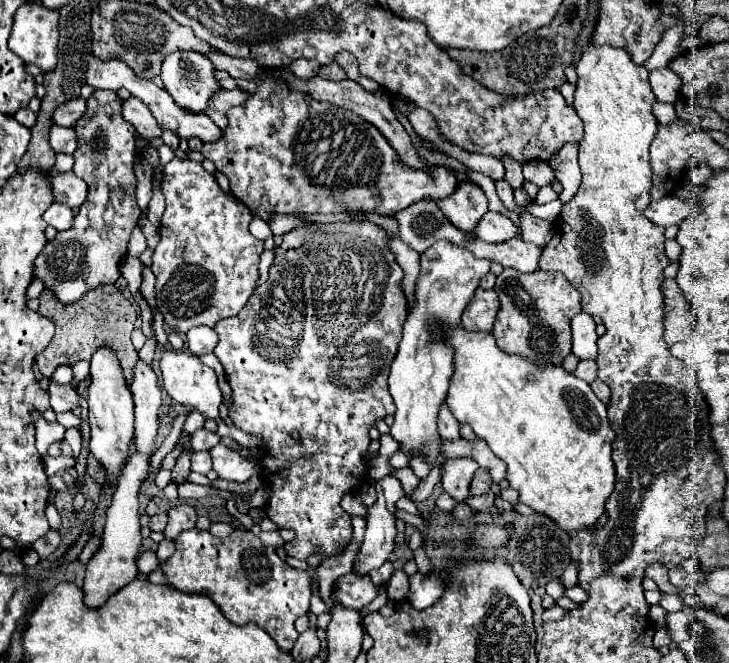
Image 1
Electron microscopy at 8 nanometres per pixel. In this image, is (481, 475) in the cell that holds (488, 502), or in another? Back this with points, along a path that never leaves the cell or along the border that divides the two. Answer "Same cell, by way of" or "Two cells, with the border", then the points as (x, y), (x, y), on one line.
Two cells, with the border (471, 495), (477, 496), (487, 494), (490, 491)

